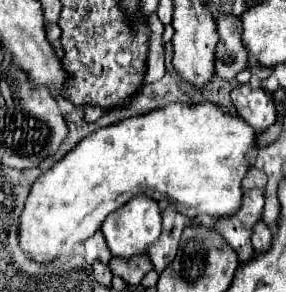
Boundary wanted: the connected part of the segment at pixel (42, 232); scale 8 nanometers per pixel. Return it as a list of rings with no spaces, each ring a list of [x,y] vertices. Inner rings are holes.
[[[213,102],[169,104],[155,112],[133,116],[113,126],[95,130],[35,180],[21,214],[19,244],[29,256],[69,256],[77,244],[85,242],[101,228],[107,214],[125,206],[139,194],[169,202],[177,212],[189,218],[199,214],[231,216],[241,204],[241,180],[249,170],[245,152],[251,148],[255,148],[255,130],[251,130],[243,118],[231,116]]]

